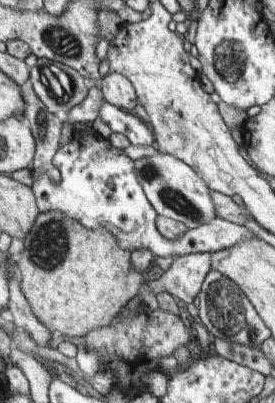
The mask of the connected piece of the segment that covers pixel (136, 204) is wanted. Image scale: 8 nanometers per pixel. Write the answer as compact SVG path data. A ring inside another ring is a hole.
M76 133L73 140L70 140L68 144L64 144L54 154L51 170L60 172L61 178L58 182L52 181L48 173L44 172L44 174L40 174L38 178L34 179L34 184L32 184L34 196L37 198L38 210L41 213L62 212L64 216L68 216L72 220L78 220L88 230L104 228L116 238L120 248L130 250L131 253L144 248L152 252L154 257L182 257L191 253L219 252L224 248L230 248L230 246L238 244L238 242L255 238L255 235L244 225L238 225L220 217L215 217L214 220L210 220L208 224L202 224L200 227L187 229L181 238L176 238L175 240L164 238L156 228L157 213L146 199L144 190L142 190L142 186L140 186L138 178L136 178L134 161L126 156L122 149L114 148L108 140L100 140L96 136L90 136L90 134Z

